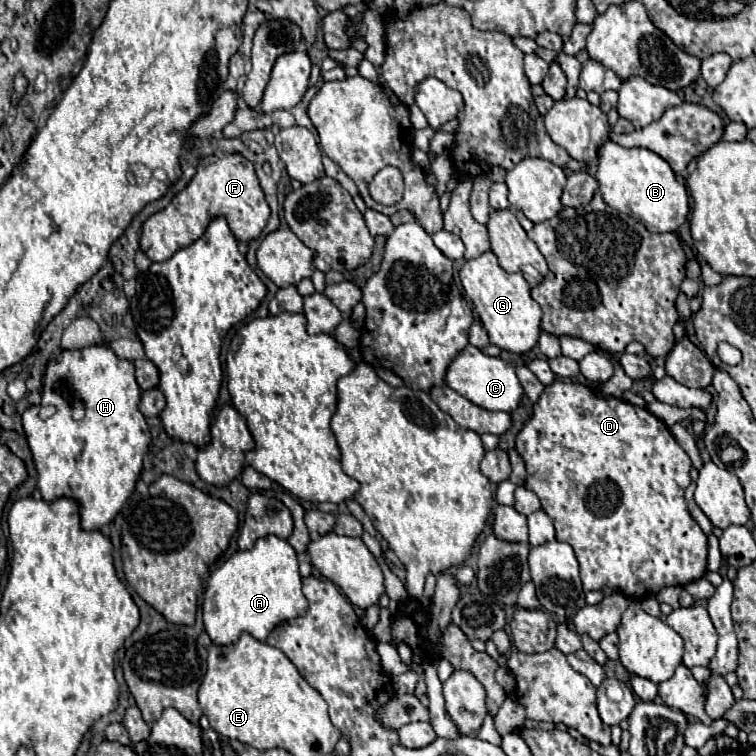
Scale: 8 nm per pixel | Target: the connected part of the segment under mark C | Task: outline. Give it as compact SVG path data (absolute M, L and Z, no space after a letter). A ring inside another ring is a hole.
M467 345L457 357L449 363L445 373L445 385L469 399L471 403L489 409L489 411L513 411L523 395L523 387L515 375L515 367L499 357L487 357L477 347Z

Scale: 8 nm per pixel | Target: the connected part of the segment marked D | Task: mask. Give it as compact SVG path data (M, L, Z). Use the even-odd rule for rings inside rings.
M555 381L553 385L545 387L545 391L541 393L539 401L533 407L533 417L531 421L519 431L517 439L515 439L515 447L519 451L519 455L525 461L527 467L527 481L525 487L529 491L533 491L539 501L541 501L541 509L553 519L555 523L555 537L557 541L569 543L575 551L575 557L579 561L579 569L581 569L581 581L583 581L583 591L603 591L605 597L613 595L613 593L621 593L629 599L635 601L643 601L655 593L659 593L663 587L685 587L691 581L697 581L705 575L707 571L707 535L701 531L701 527L693 521L693 517L687 511L683 493L687 489L687 485L691 483L689 479L689 469L691 469L691 459L689 455L683 451L683 447L675 441L675 437L671 435L669 427L657 419L655 415L651 415L647 409L643 407L635 407L623 399L603 399L597 397L589 385L581 385L581 383L563 383L563 381Z

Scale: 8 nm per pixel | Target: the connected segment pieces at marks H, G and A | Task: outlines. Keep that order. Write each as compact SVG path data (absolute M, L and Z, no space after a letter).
M97 343L83 349L65 349L53 355L43 377L43 403L55 405L57 413L49 419L39 419L39 407L29 407L21 415L29 449L37 469L37 487L45 501L71 497L81 503L81 527L87 531L101 529L109 523L135 491L143 467L143 455L149 447L151 433L145 417L139 411L141 389L135 381L135 363L119 359L109 343Z
M487 251L477 259L465 261L459 277L465 297L473 303L473 309L477 311L483 327L489 333L489 343L495 343L497 347L511 353L527 353L537 345L543 311L531 299L529 285L521 273L505 273L499 267L497 257Z
M275 535L257 539L255 547L249 551L233 553L211 573L203 593L203 623L215 645L235 643L245 631L255 639L265 641L277 625L305 615L305 611L307 599L301 593L295 551L285 539L277 539Z

